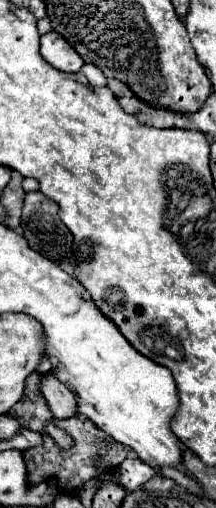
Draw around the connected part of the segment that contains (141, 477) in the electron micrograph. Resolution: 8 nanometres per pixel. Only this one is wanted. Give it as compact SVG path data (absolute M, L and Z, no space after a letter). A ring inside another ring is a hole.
M126 459L120 463L118 473L114 475L114 481L128 491L128 489L136 489L136 487L144 485L146 479L150 479L152 475L154 475L154 469L150 465L146 465L144 461Z

